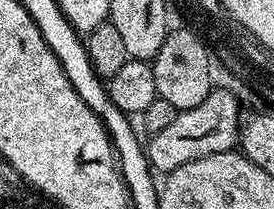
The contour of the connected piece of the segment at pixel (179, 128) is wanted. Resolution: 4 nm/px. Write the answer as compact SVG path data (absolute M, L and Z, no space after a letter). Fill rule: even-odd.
M214 88L208 97L196 108L179 110L176 120L168 124L168 128L160 128L160 132L149 135L144 149L150 165L163 175L172 173L180 164L188 164L192 160L200 160L209 154L223 154L234 150L240 142L240 127L244 121L242 106L233 94L233 89Z

